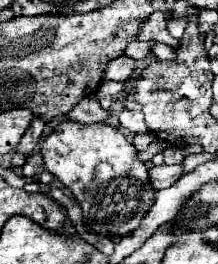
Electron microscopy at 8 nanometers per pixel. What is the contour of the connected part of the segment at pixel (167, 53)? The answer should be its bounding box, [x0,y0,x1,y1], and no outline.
[152,41,176,59]

